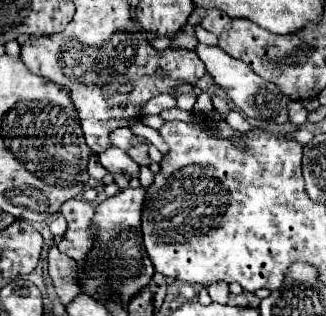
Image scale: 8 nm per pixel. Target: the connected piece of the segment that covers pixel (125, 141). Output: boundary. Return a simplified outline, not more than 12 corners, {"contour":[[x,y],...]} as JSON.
{"contour":[[129,128],[111,134],[113,146],[129,150],[133,134]]}

